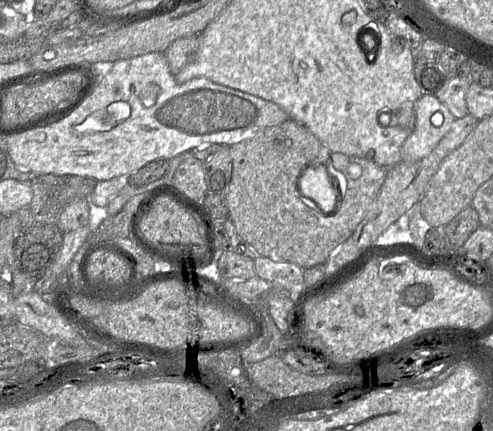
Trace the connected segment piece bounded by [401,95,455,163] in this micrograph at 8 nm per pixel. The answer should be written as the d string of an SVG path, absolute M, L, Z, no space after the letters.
M423 95L414 103L415 127L401 147L401 162L416 163L437 146L455 118L435 95Z

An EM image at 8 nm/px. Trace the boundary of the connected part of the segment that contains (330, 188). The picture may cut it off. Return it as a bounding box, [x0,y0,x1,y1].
[298,165,337,214]

